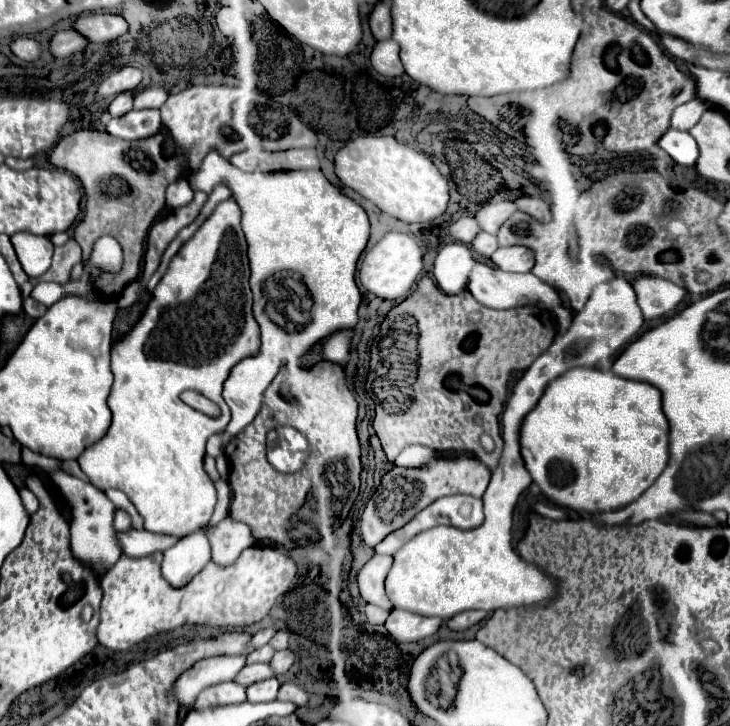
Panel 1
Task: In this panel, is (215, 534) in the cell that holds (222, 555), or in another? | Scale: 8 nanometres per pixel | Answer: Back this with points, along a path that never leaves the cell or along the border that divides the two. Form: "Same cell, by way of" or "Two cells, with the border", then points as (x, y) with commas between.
Same cell, by way of (220, 545)

